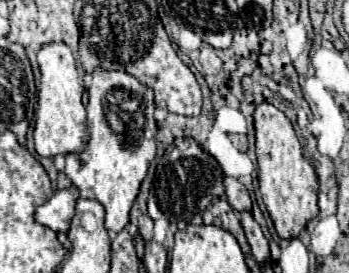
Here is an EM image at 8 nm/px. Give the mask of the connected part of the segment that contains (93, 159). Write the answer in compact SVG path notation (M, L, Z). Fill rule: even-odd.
M97 68L91 74L92 82L87 89L89 95L89 104L87 104L87 126L91 132L91 140L85 152L81 154L69 154L67 166L65 166L65 174L67 178L73 182L73 186L79 190L81 198L93 198L99 200L105 208L105 226L107 230L119 232L129 224L129 210L131 204L135 202L137 194L139 194L139 186L147 174L149 164L155 158L155 132L157 132L157 122L153 118L153 90L143 86L143 104L145 104L145 132L141 134L141 138L135 138L131 142L125 140L123 134L117 134L107 118L107 106L105 106L105 96L107 92L111 92L115 88L115 76L121 74L121 82L117 82L119 88L127 88L129 80L133 82L133 78L129 78L129 74L125 71L108 71L103 68ZM123 78L127 80L123 84Z

